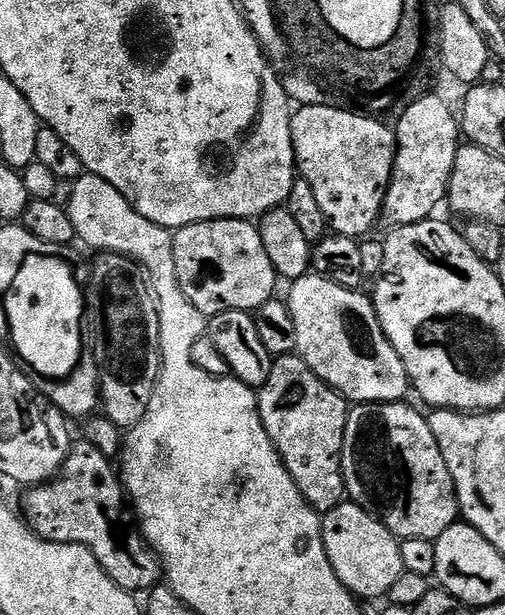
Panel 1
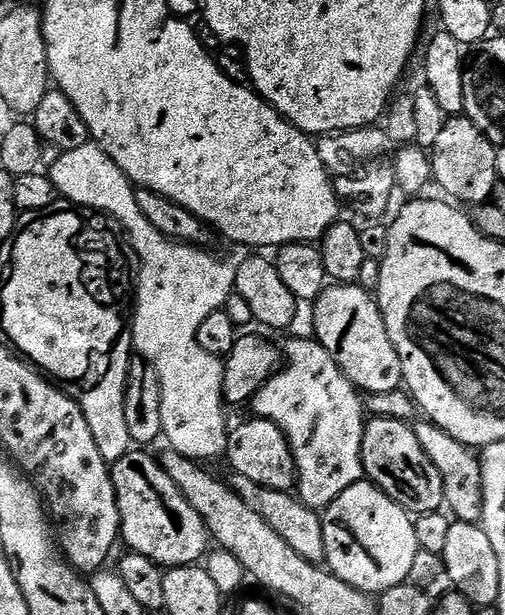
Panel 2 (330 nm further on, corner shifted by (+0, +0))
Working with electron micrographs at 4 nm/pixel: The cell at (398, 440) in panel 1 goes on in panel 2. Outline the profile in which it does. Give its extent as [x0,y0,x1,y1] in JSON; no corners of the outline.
[362,416,445,514]

